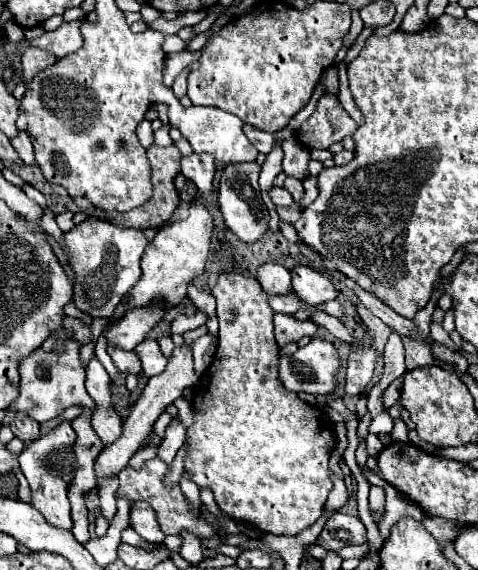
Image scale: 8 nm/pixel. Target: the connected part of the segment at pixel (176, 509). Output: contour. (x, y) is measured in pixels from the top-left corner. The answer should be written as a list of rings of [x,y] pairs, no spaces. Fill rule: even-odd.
[[[157,457],[151,459],[151,461],[147,461],[147,463],[143,465],[143,469],[139,469],[139,471],[135,471],[135,469],[131,469],[131,467],[125,467],[125,469],[119,473],[121,487],[119,487],[119,491],[117,491],[117,497],[125,497],[131,505],[137,503],[137,501],[149,503],[149,505],[155,509],[155,513],[157,513],[157,519],[159,519],[159,523],[161,523],[163,533],[167,533],[167,535],[179,535],[181,529],[189,529],[189,531],[191,531],[195,537],[199,537],[199,539],[209,539],[209,537],[213,537],[211,525],[209,525],[205,519],[201,519],[199,515],[191,515],[191,513],[189,513],[189,503],[187,503],[187,499],[183,497],[181,489],[179,489],[179,487],[169,489],[169,487],[163,485],[163,477],[167,475],[167,471],[169,471],[169,467],[167,467],[161,459],[157,459]]]

